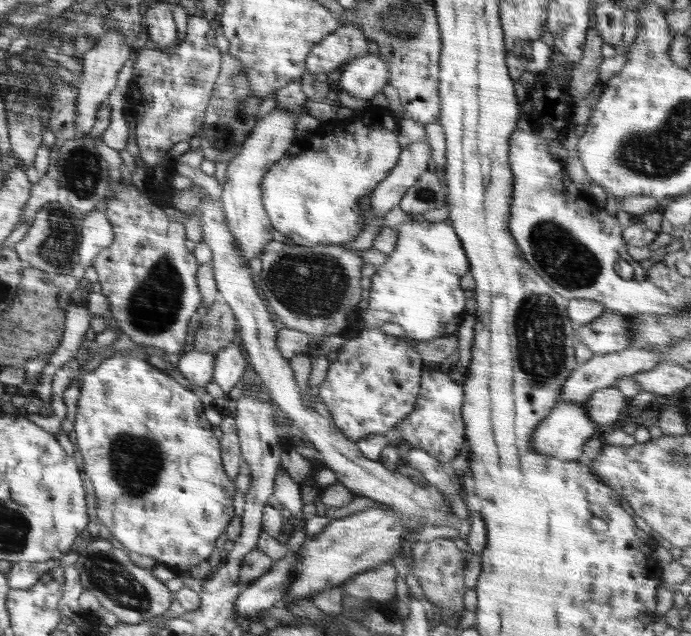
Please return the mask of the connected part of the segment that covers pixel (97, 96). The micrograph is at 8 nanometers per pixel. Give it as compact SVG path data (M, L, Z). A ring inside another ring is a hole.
M109 31L97 44L82 58L84 65L83 75L79 79L77 91L79 92L76 102L76 127L80 131L80 137L88 135L95 123L99 108L109 98L110 92L115 88L118 73L124 63L130 59L131 46L126 44L121 33Z

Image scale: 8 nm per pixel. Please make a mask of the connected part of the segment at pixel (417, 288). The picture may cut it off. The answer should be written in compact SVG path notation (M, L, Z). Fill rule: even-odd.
M423 218L403 222L398 226L396 248L371 276L369 306L362 312L357 329L376 329L384 322L395 322L404 328L408 339L429 341L456 337L465 317L467 300L460 278L468 271L468 257L452 225Z

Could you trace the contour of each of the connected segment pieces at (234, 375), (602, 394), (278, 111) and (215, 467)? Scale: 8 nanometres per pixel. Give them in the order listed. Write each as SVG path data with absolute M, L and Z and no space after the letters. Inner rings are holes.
M230 343L215 355L212 380L228 393L241 379L246 365L248 361L241 346Z
M613 385L608 388L601 388L590 395L590 398L584 402L588 418L600 428L615 427L620 415L628 410L630 399L625 398Z
M274 108L272 112L260 118L242 144L242 150L228 164L228 179L222 189L219 203L226 217L226 225L238 241L238 249L244 261L250 264L256 255L264 252L264 247L272 241L272 224L262 204L261 184L266 172L282 158L287 157L286 150L297 141L296 124L299 112L285 108Z
M143 355L111 356L104 359L96 369L80 376L80 378L82 385L80 385L80 396L76 407L77 417L73 426L74 434L76 434L76 452L82 470L88 474L90 482L92 482L92 488L94 488L96 496L96 514L100 519L100 523L108 528L108 531L112 534L114 544L126 552L152 556L158 564L175 571L177 575L188 574L196 564L208 560L210 554L214 551L216 540L234 517L235 482L228 478L224 470L219 439L212 433L212 426L204 415L205 407L202 401L191 389L180 385L170 375L164 373L164 370L151 365L146 356L143 358Z

